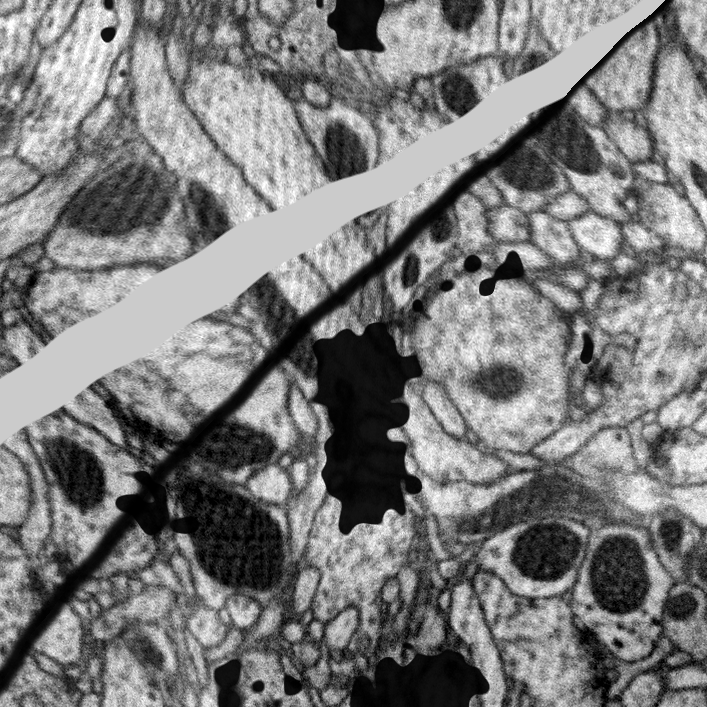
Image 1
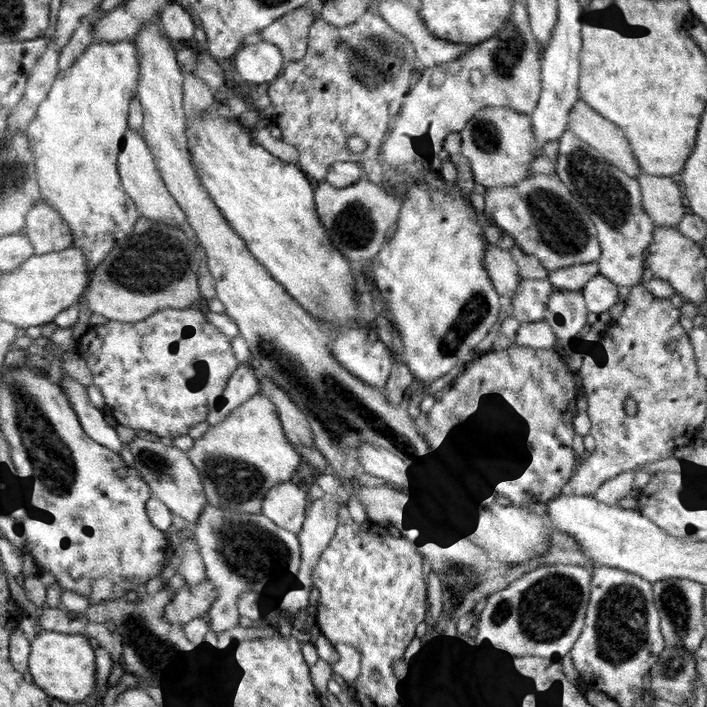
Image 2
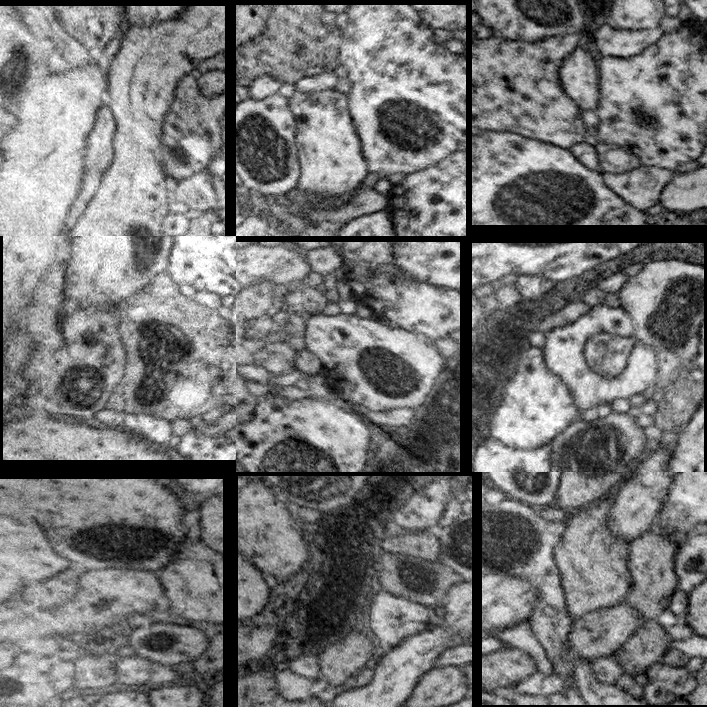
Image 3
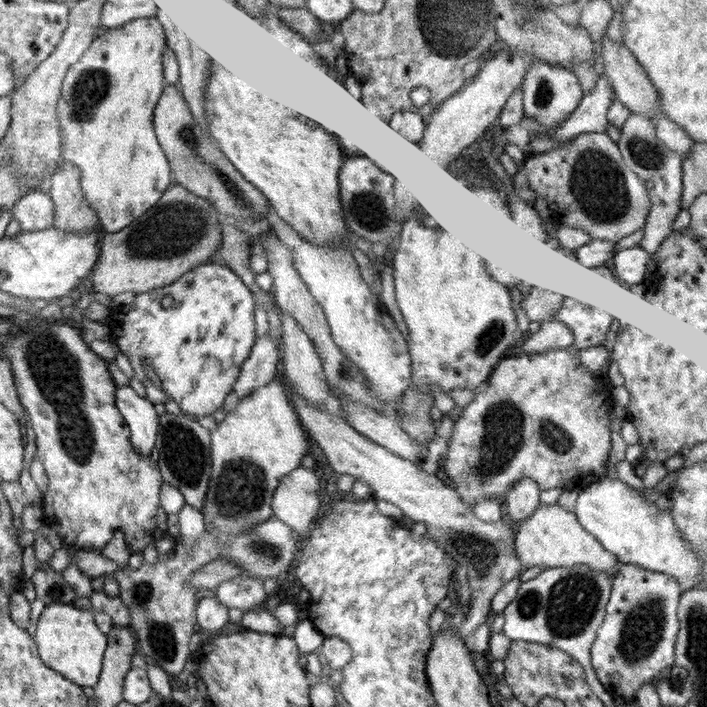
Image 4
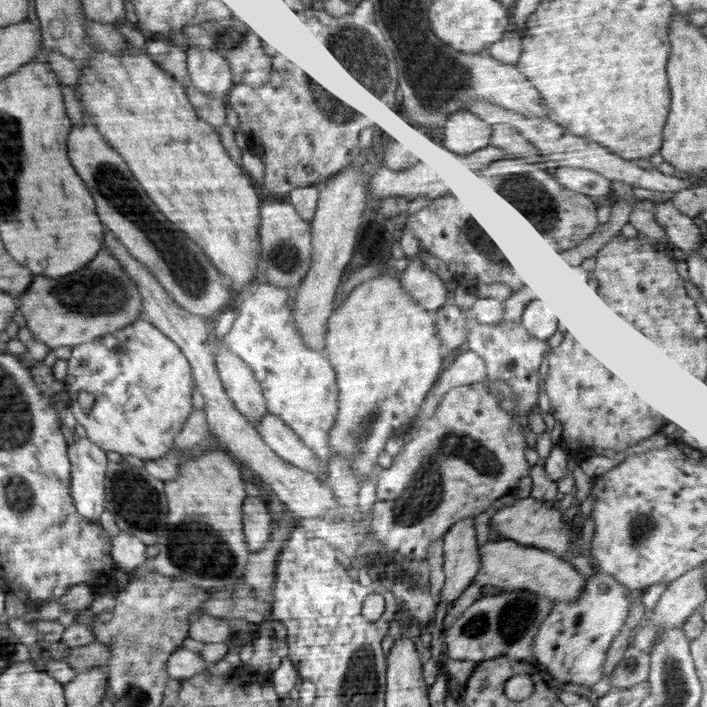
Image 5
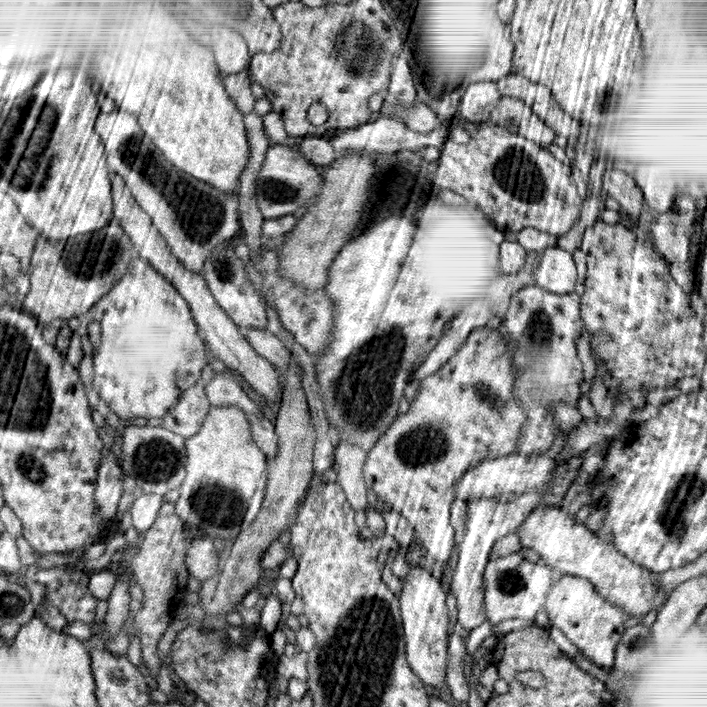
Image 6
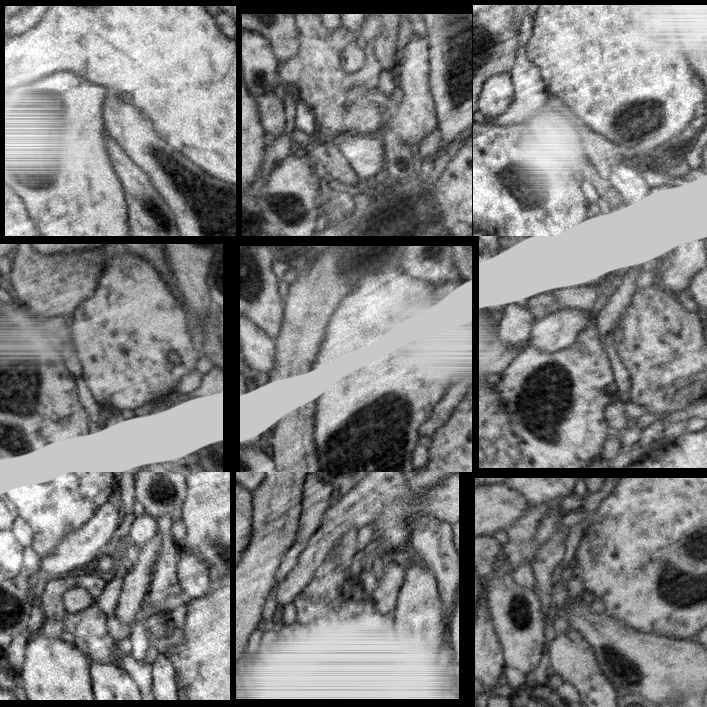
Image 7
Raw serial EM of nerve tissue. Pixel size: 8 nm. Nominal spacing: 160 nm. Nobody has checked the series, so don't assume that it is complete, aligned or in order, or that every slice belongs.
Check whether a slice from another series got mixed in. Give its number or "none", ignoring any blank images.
3

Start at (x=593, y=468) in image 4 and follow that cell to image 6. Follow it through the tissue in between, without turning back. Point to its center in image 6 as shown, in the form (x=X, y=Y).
(x=468, y=411)

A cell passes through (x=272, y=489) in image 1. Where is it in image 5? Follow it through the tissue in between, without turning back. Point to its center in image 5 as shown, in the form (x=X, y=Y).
(x=257, y=517)

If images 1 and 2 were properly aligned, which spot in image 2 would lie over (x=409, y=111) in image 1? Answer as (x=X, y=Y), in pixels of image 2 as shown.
(x=440, y=168)

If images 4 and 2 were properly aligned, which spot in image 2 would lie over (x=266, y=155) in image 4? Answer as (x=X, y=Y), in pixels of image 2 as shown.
(x=230, y=188)

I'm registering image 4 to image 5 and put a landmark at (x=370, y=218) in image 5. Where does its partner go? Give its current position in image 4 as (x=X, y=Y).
(x=469, y=148)

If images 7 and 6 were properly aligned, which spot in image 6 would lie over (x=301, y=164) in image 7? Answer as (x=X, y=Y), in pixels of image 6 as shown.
(x=271, y=148)

